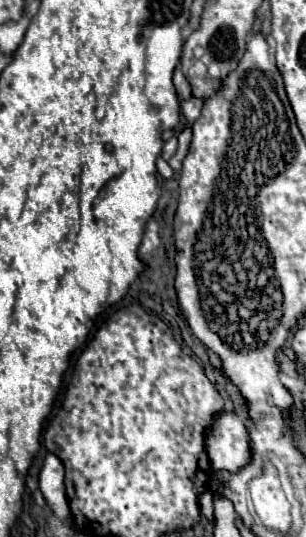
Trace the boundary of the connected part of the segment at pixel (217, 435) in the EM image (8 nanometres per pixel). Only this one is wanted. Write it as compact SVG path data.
M235 411L215 415L205 437L205 449L213 471L241 471L251 463L251 441L245 419Z

